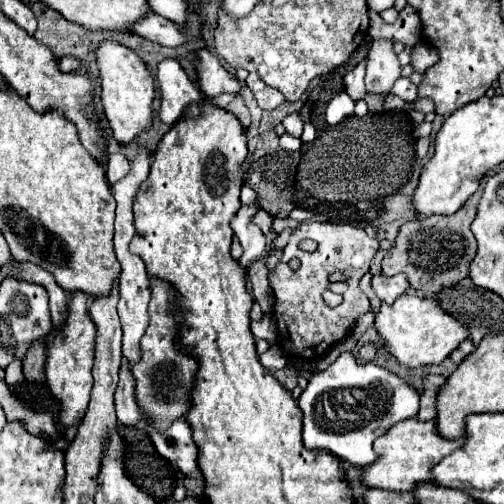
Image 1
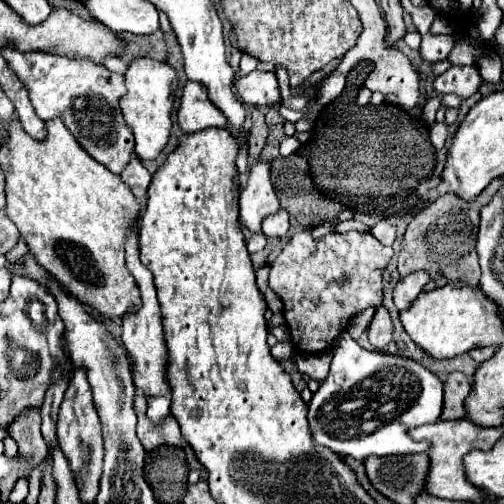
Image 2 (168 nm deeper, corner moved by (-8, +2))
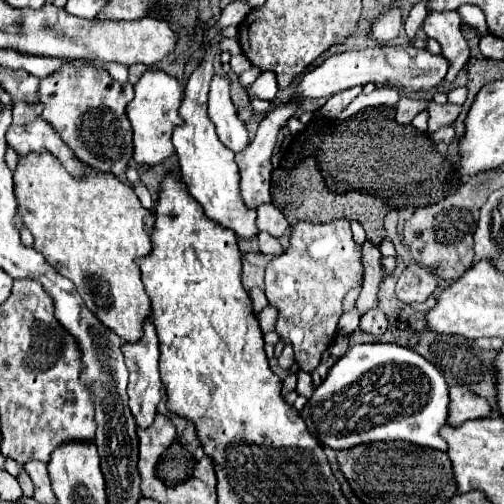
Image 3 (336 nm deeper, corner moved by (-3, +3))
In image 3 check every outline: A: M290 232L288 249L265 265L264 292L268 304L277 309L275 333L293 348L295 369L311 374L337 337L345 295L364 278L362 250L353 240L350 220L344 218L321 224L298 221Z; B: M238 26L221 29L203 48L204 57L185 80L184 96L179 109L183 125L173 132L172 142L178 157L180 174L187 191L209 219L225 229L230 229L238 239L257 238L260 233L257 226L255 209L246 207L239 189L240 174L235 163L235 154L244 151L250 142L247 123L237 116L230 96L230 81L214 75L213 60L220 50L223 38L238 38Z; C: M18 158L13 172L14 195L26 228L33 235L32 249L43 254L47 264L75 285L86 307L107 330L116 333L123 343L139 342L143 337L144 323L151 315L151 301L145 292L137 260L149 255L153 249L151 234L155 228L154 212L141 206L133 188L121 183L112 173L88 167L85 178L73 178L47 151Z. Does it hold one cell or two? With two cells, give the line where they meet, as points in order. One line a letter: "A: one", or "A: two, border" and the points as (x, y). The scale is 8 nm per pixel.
A: one
B: two, border (214, 75), (210, 80), (207, 94), (207, 115), (218, 138), (235, 153)
C: one

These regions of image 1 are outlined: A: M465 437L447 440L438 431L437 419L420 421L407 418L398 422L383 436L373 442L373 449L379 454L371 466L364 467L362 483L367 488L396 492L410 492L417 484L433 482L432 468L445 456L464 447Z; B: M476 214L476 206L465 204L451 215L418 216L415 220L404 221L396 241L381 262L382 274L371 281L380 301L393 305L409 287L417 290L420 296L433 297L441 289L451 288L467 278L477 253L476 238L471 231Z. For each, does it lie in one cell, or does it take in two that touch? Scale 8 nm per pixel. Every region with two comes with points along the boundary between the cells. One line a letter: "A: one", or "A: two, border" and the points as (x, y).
A: one
B: two, border (381, 275), (390, 276), (401, 272), (407, 277), (410, 286)

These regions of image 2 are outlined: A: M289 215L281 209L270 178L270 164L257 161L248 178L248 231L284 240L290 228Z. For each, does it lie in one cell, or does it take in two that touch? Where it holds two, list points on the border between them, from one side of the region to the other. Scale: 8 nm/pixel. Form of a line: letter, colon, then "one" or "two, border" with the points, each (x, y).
A: two, border (281, 209), (272, 212), (261, 222), (263, 233)

